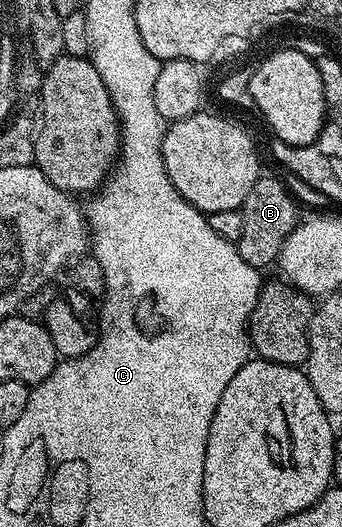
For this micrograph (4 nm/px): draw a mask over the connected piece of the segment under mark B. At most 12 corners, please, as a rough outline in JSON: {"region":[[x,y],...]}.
{"region":[[262,175],[242,212],[237,251],[264,271],[298,228],[295,199]]}

